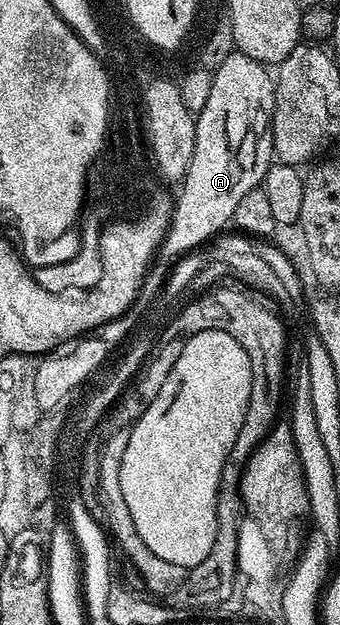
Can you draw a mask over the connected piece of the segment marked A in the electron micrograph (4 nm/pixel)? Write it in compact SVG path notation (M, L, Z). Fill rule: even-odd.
M237 50L232 51L213 71L214 81L212 91L208 94L208 106L197 113L194 121L196 146L192 150L192 162L188 166L186 177L180 182L182 193L177 193L174 216L162 242L161 255L182 256L185 252L192 251L197 244L205 245L211 238L219 235L230 224L240 198L244 198L248 190L259 187L271 164L275 163L272 126L275 77L266 72L269 72L267 65L256 62Z

